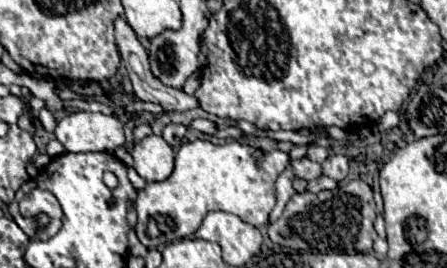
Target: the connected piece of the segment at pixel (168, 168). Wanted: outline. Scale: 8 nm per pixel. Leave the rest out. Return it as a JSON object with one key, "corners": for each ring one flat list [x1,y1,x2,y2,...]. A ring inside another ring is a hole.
{"corners":[[147,135,133,147,133,161,137,173,145,181,163,181,173,171,175,151,171,145,159,135]]}

